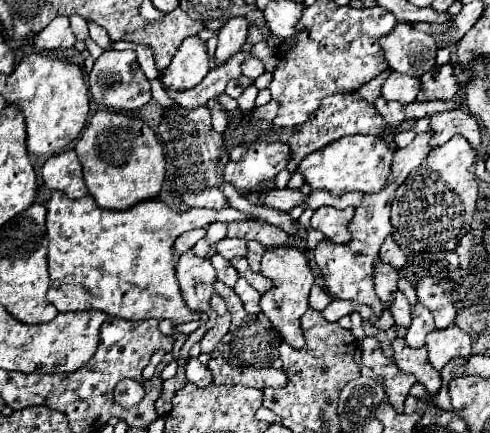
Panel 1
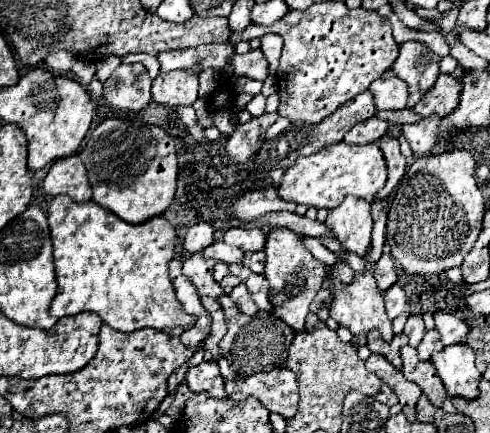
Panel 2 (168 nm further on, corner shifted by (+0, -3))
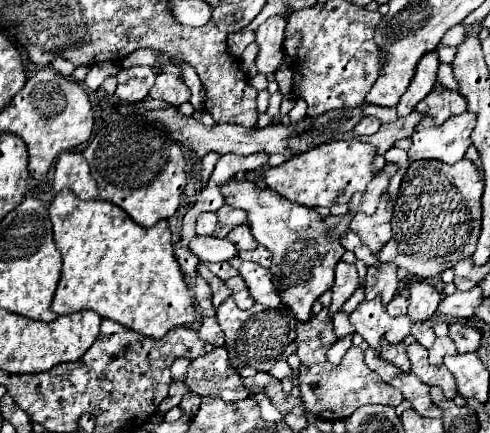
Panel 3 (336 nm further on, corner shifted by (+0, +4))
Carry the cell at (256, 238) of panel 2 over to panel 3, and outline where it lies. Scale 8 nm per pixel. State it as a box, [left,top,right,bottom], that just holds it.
[227,224,257,250]

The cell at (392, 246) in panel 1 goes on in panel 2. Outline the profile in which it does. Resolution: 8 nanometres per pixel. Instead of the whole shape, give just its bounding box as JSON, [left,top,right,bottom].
[375,253,397,291]

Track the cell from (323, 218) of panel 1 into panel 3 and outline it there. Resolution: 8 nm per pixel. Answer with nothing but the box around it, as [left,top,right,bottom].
[349,200,393,254]

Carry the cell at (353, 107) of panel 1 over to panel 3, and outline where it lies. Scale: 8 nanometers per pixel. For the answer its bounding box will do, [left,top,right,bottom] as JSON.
[353,118,381,136]

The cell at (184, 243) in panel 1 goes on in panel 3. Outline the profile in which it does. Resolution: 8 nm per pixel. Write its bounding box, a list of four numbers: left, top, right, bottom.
[197,212,217,236]

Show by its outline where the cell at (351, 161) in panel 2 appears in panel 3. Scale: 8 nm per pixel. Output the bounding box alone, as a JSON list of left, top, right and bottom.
[265,140,377,206]

